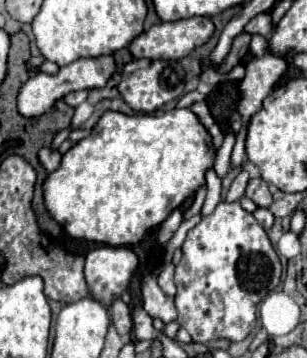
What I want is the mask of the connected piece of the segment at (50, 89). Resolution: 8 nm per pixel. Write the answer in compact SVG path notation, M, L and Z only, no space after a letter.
M99 56L99 58L81 58L75 60L69 66L61 66L57 74L43 74L37 72L31 76L17 94L17 110L25 118L37 118L45 114L57 100L61 100L65 94L75 92L75 90L91 90L91 88L103 88L111 74L115 72L115 60L113 56Z

